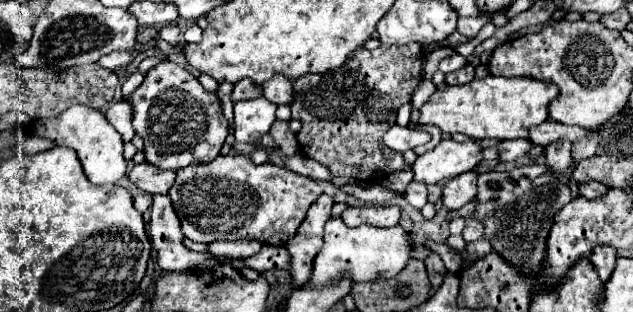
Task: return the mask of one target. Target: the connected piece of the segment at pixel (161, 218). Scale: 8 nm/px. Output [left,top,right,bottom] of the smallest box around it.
[148,196,212,272]

